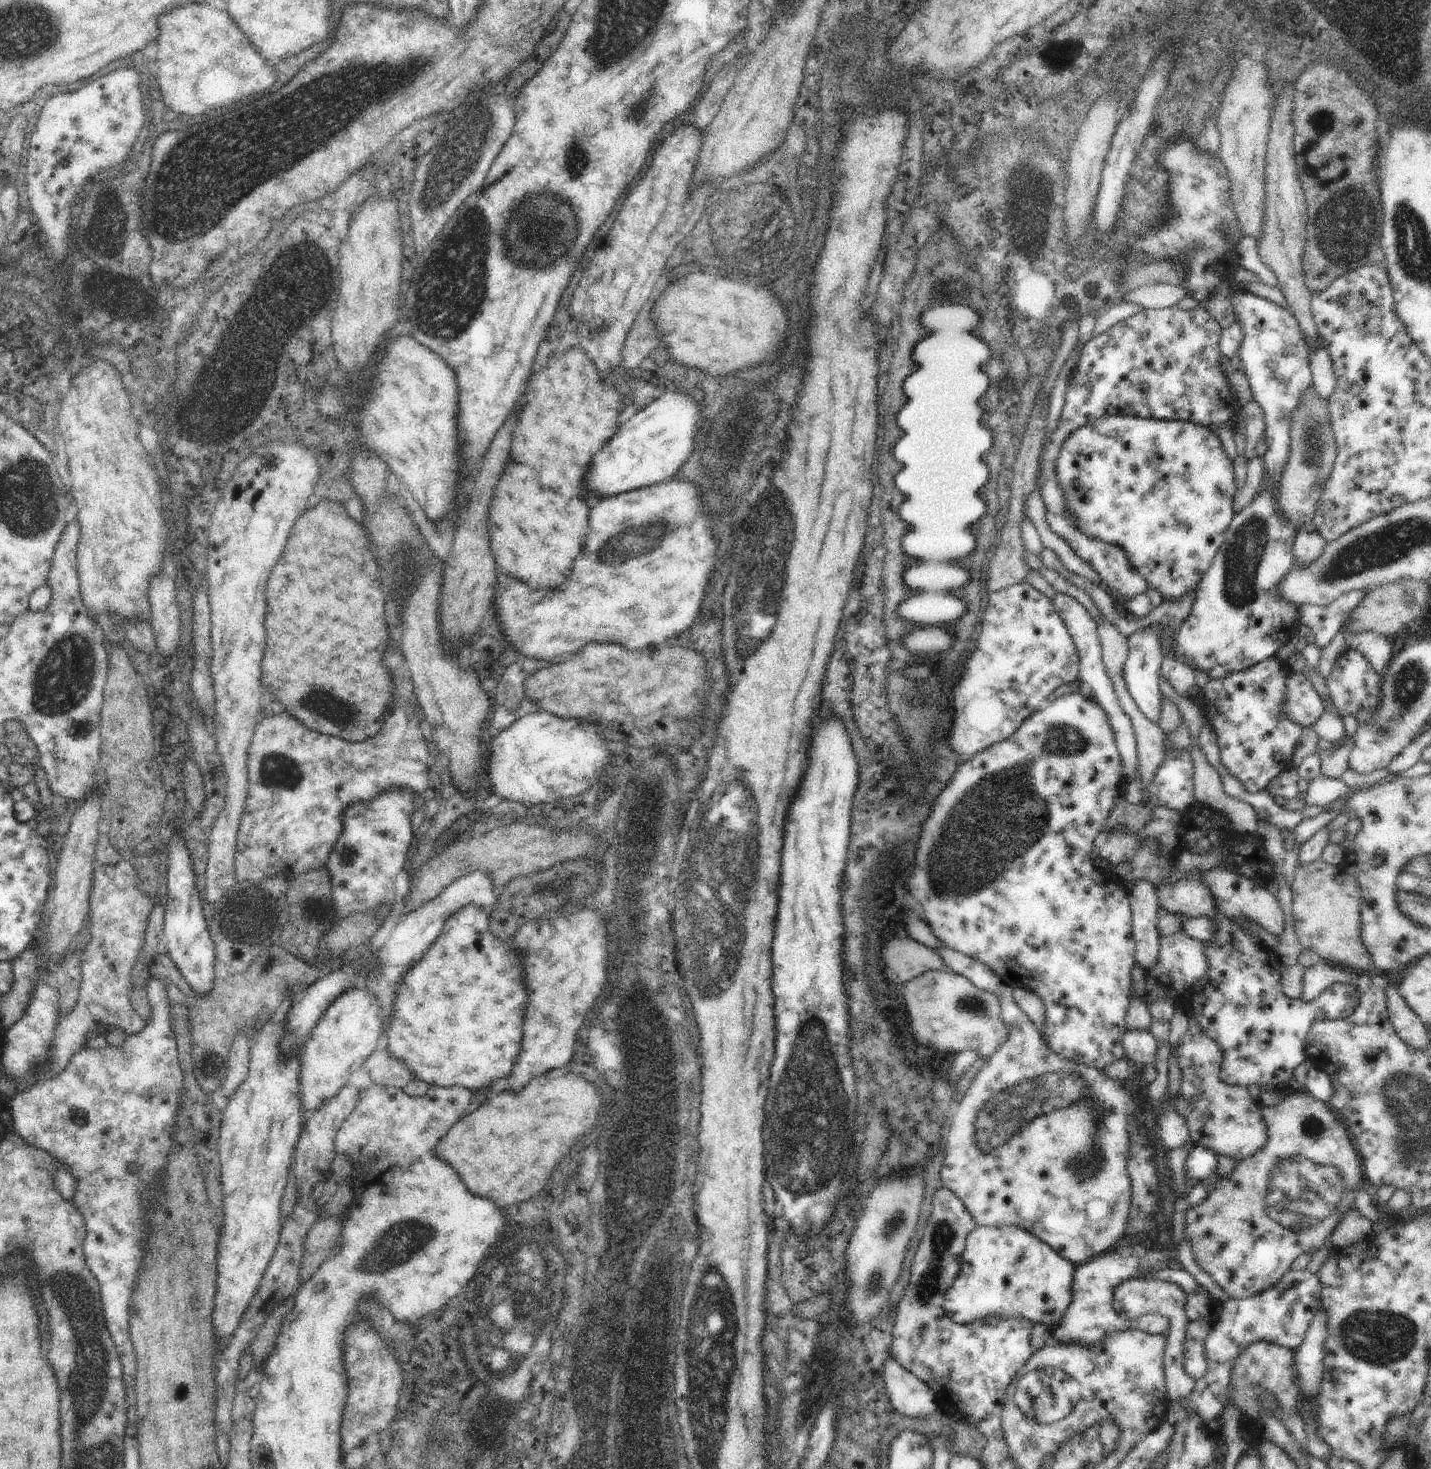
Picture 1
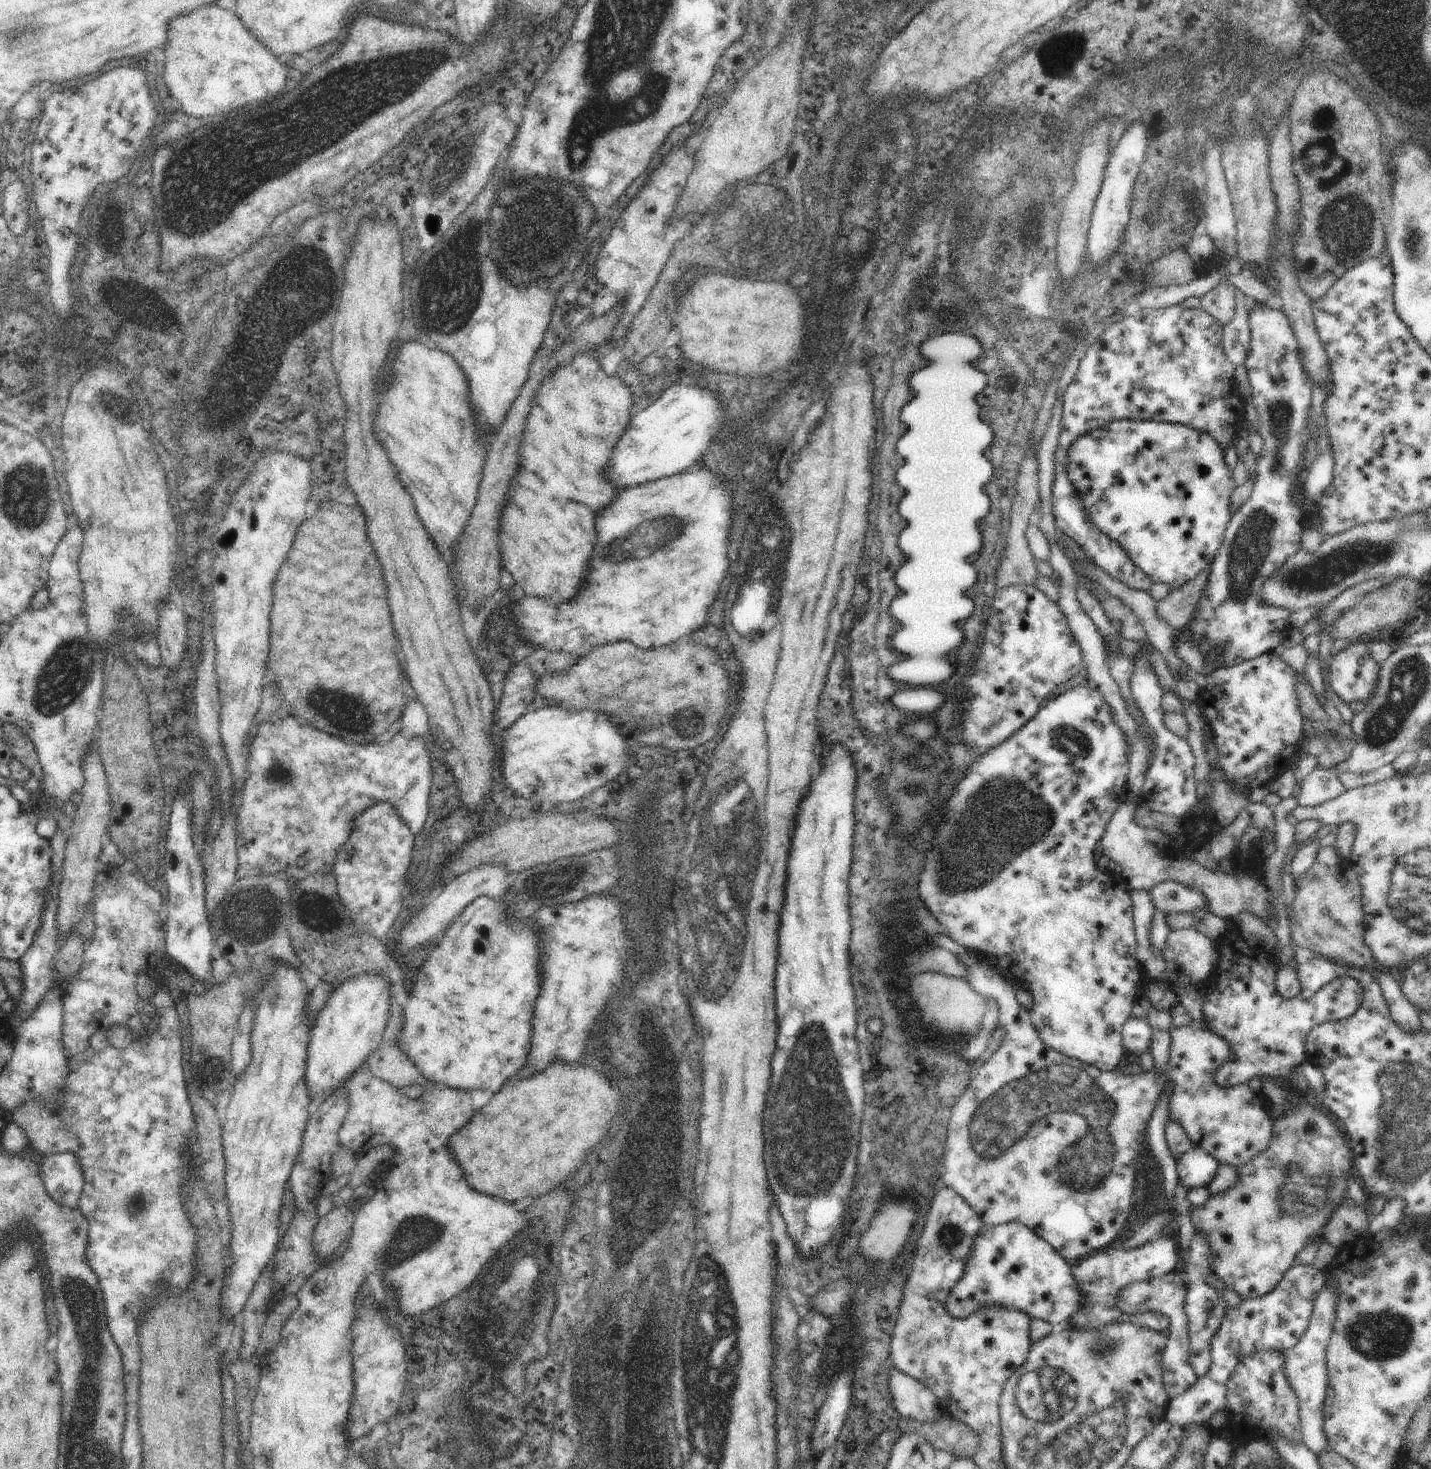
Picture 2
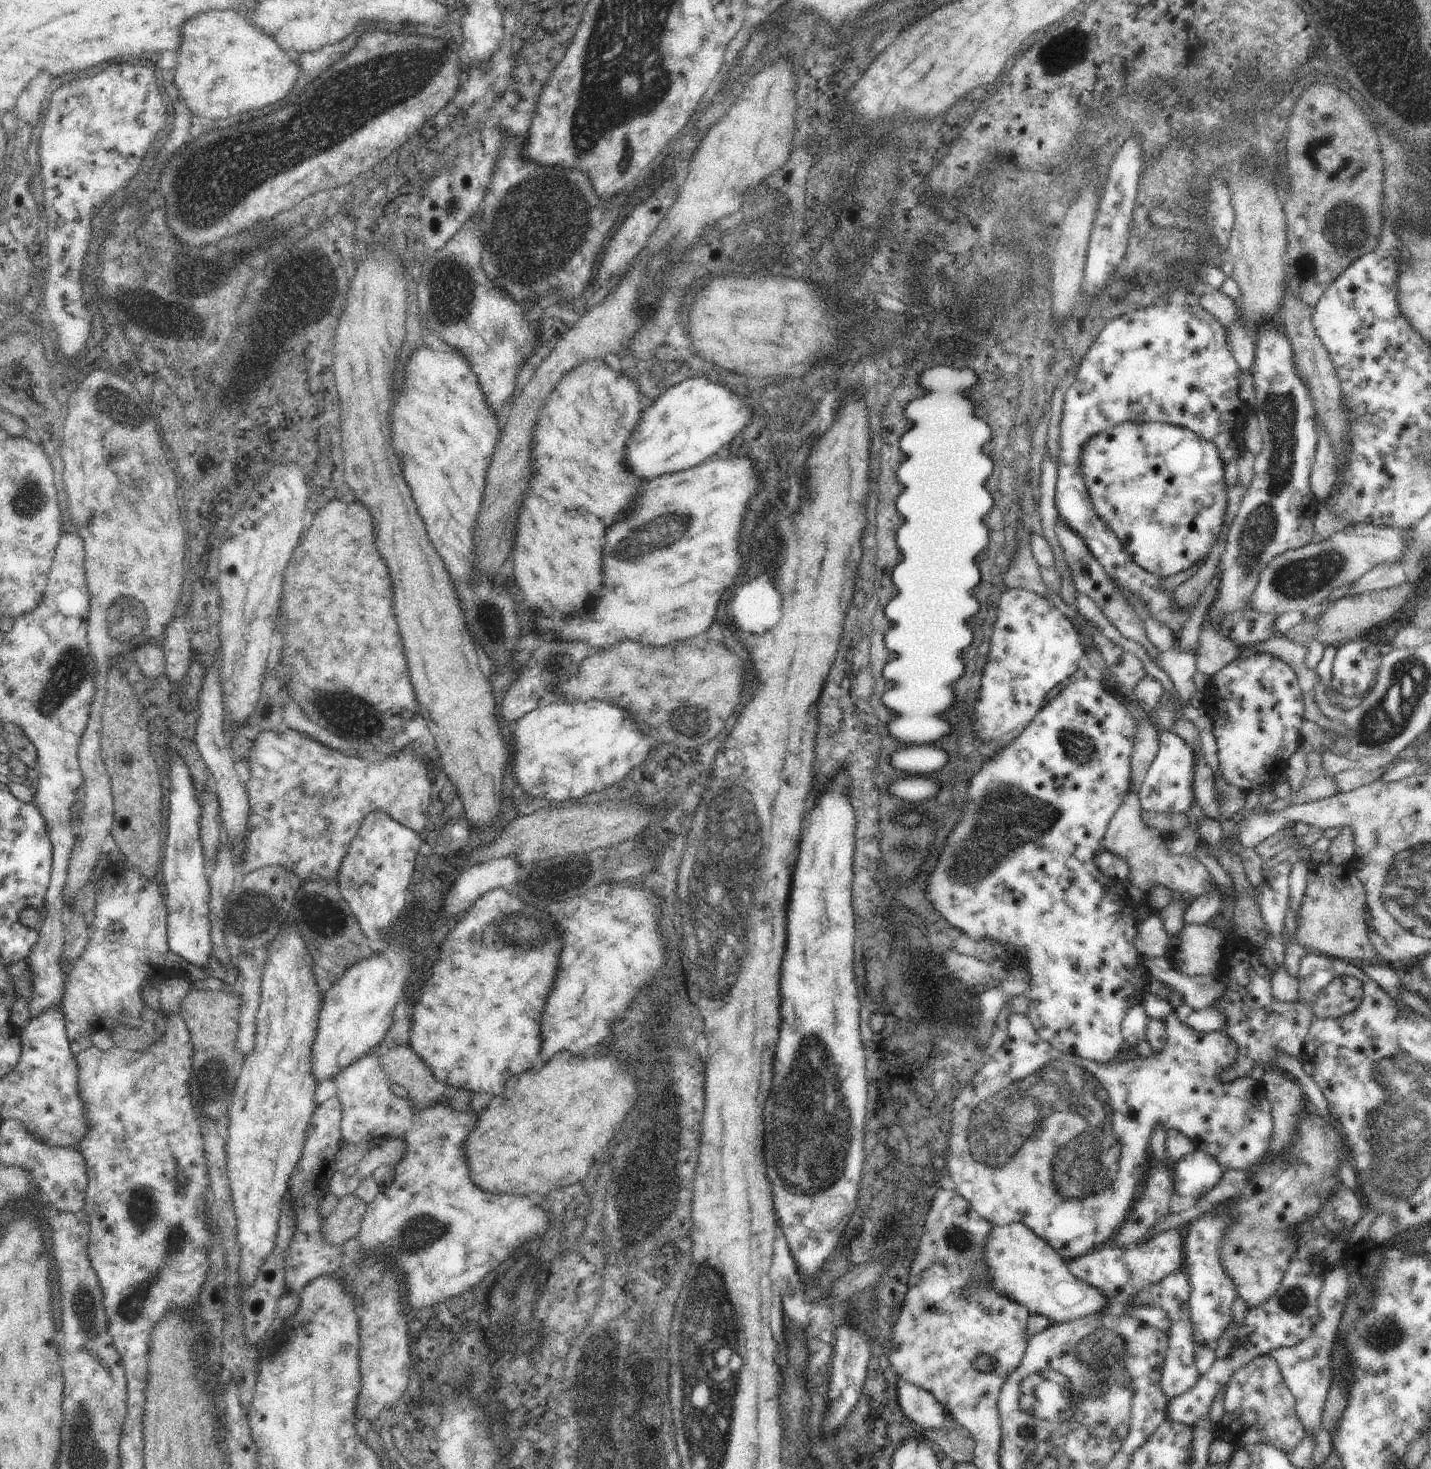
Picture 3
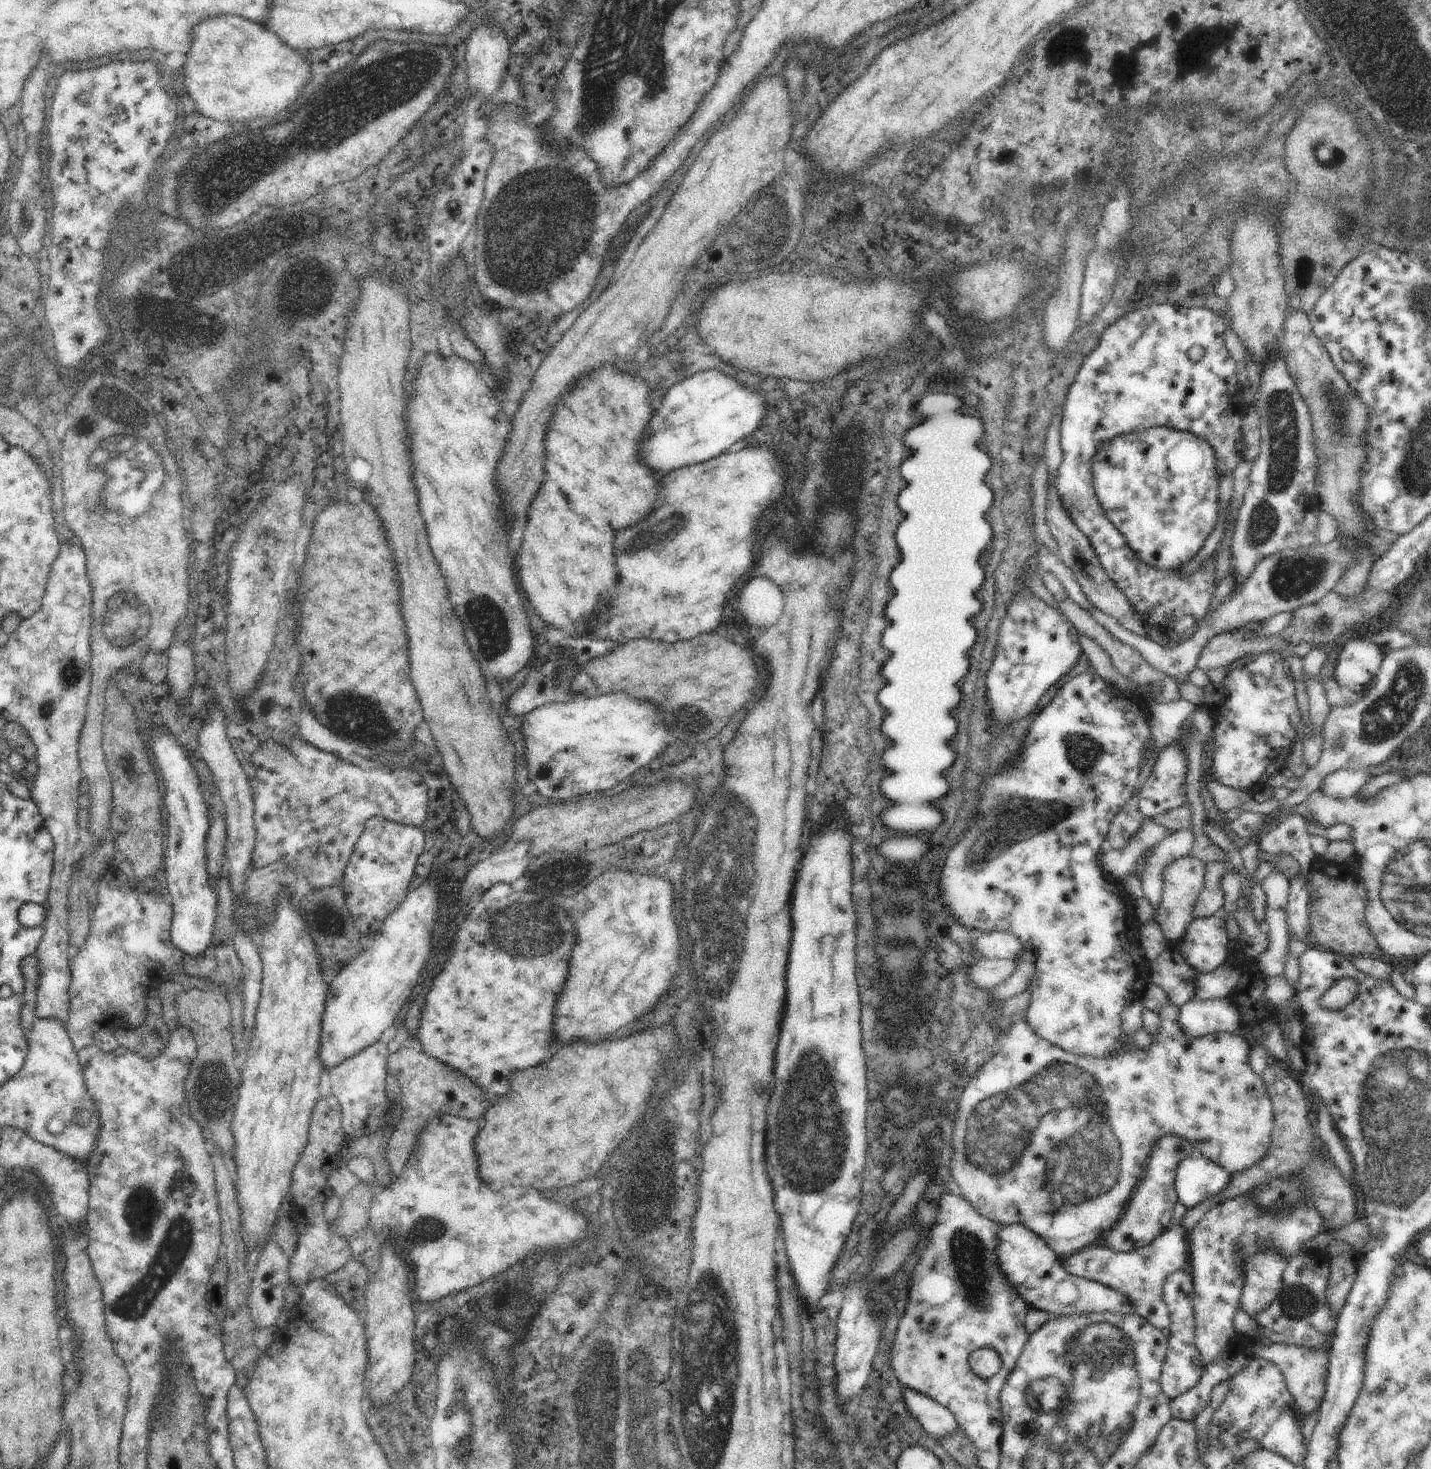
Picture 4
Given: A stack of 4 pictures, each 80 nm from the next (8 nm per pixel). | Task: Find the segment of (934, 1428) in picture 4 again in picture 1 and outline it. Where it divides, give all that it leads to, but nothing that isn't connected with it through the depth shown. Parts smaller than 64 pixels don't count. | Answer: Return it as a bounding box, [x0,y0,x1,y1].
[883,1356,938,1418]

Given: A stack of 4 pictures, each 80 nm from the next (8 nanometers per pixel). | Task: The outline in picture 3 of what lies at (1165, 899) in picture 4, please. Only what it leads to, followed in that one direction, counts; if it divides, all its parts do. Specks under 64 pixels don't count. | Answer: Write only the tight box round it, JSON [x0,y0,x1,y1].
[1099,793,1217,938]

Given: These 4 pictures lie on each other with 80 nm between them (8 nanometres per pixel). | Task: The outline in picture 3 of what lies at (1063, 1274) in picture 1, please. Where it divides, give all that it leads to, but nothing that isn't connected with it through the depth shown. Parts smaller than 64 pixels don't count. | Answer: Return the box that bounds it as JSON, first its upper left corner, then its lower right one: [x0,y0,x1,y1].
[985,1223,1109,1323]

